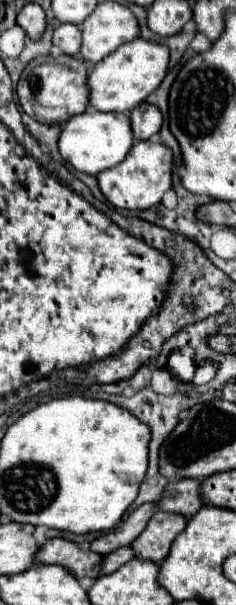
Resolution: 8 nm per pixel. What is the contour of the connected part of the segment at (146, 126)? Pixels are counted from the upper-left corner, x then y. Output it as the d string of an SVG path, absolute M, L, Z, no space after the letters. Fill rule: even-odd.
M142 102L138 108L134 108L130 120L134 124L134 138L136 140L148 140L150 136L160 132L164 118L156 106Z

